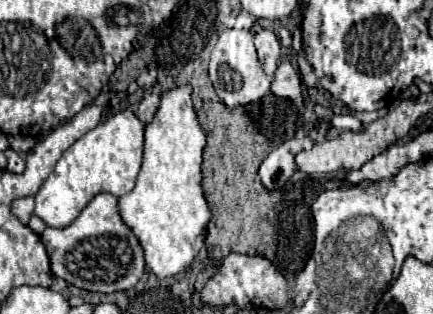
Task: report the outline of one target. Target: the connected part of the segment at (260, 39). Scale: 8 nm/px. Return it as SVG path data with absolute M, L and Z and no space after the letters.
M266 29L258 31L256 49L258 49L258 57L260 57L260 63L266 71L266 75L274 75L274 71L278 67L278 59L280 59L280 39L276 37L276 33L266 31Z

